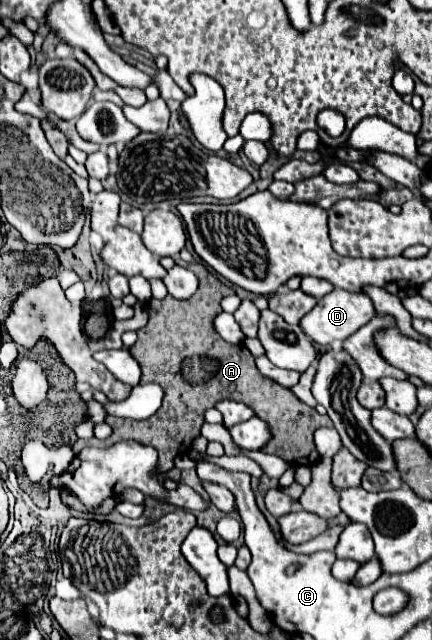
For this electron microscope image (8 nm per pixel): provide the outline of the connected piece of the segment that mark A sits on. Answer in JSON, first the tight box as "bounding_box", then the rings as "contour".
{"bounding_box":[73,259,332,473],"contour":[[[176,259],[176,265],[184,265],[186,269],[192,269],[194,275],[198,275],[200,287],[198,291],[186,299],[186,301],[178,301],[174,297],[164,297],[164,299],[150,299],[146,303],[148,309],[148,325],[138,329],[138,341],[134,347],[130,347],[132,357],[138,361],[140,369],[142,369],[142,377],[140,383],[158,383],[164,389],[164,401],[162,407],[146,421],[132,421],[132,419],[118,419],[118,417],[108,417],[106,423],[112,427],[112,435],[108,439],[102,439],[100,443],[92,443],[91,446],[88,441],[78,439],[73,445],[75,454],[78,454],[83,448],[90,447],[110,447],[122,439],[134,439],[142,445],[152,445],[158,451],[158,473],[166,473],[174,467],[174,457],[178,455],[186,455],[192,449],[192,441],[200,435],[200,427],[204,423],[204,411],[214,407],[218,401],[222,399],[234,399],[234,401],[242,401],[248,407],[254,409],[256,417],[260,417],[262,421],[268,423],[272,439],[270,443],[266,443],[266,447],[262,447],[264,453],[270,455],[278,455],[284,461],[292,463],[292,465],[306,465],[312,467],[318,461],[318,451],[314,445],[314,431],[318,427],[332,427],[330,417],[328,415],[320,415],[316,409],[308,407],[306,403],[302,403],[290,389],[274,383],[272,379],[266,379],[264,375],[258,373],[256,365],[254,365],[254,357],[252,353],[244,347],[244,345],[232,345],[226,343],[222,337],[218,337],[214,333],[212,327],[212,319],[214,315],[218,315],[222,311],[220,301],[222,297],[234,293],[230,287],[226,287],[222,281],[218,281],[218,277],[214,277],[202,263],[184,263],[180,259]]]}

